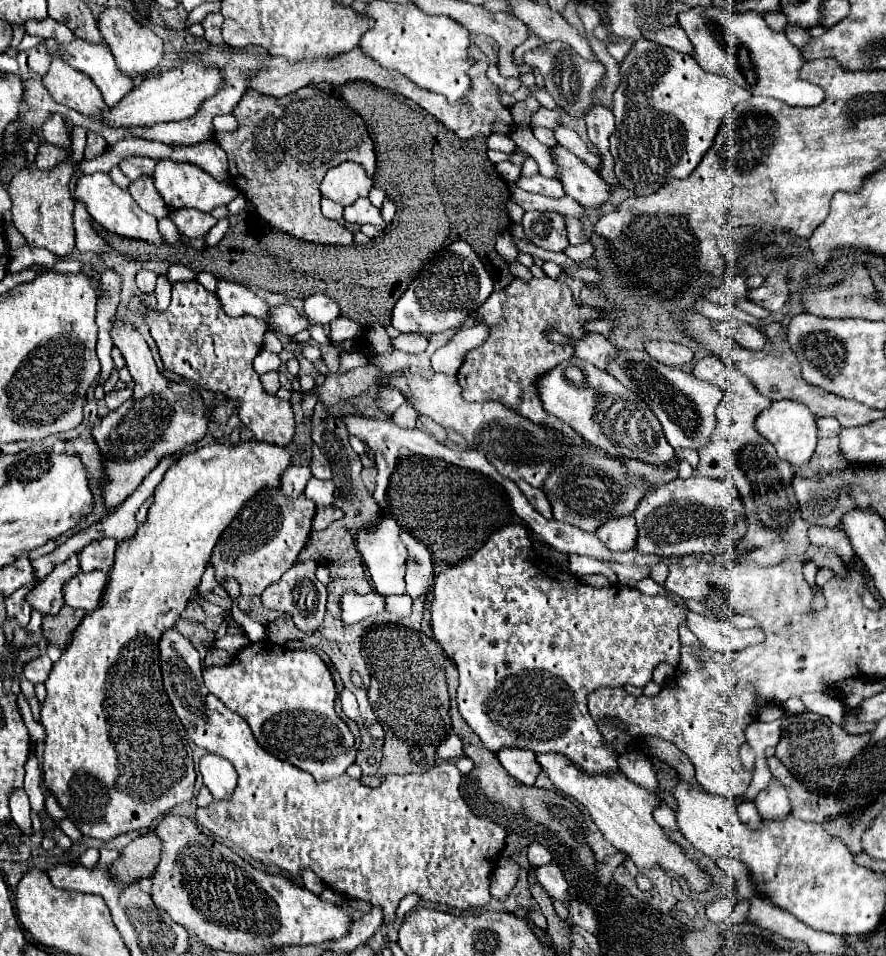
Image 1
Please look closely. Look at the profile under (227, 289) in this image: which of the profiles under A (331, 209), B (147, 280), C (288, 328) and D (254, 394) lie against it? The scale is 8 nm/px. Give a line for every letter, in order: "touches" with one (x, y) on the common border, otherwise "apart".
A: apart
B: apart
C: touches (269, 320)
D: touches (239, 316)

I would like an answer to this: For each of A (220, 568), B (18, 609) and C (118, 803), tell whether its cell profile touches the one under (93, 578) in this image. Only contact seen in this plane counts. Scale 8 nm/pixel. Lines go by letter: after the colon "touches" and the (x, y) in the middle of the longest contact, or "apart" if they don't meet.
A: apart
B: apart
C: touches (101, 594)

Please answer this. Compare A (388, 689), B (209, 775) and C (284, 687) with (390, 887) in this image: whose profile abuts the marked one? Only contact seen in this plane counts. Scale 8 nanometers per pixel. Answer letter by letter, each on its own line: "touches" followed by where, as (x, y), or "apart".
A: touches (412, 773)
B: touches (233, 769)
C: touches (257, 741)

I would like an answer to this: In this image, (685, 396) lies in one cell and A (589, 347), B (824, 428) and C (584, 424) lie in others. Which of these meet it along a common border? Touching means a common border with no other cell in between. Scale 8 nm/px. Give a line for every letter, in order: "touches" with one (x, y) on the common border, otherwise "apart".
A: touches (613, 360)
B: apart
C: touches (645, 403)

